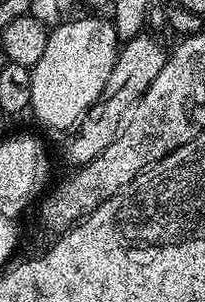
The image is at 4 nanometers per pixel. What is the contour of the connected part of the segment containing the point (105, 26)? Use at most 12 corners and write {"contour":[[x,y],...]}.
{"contour":[[110,18],[50,28],[31,68],[30,114],[74,128],[107,87]]}

